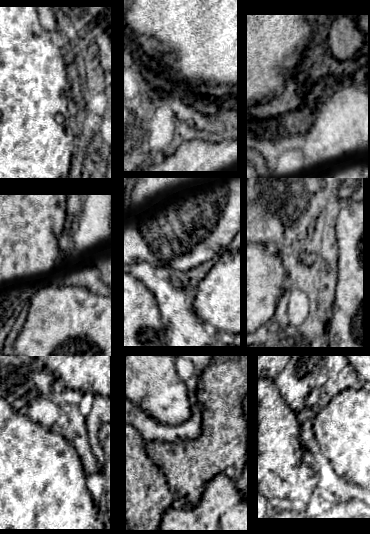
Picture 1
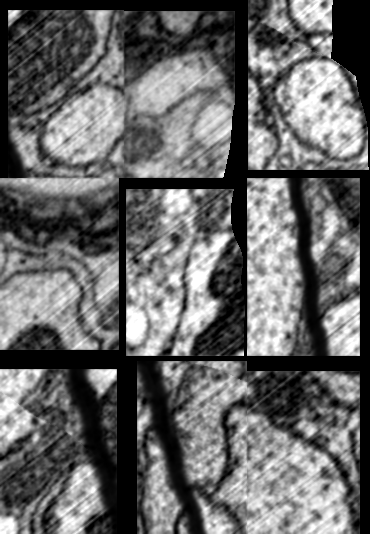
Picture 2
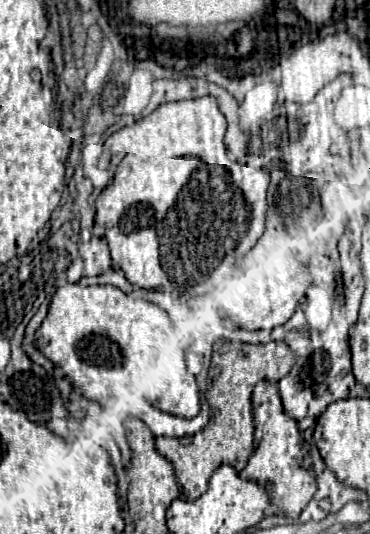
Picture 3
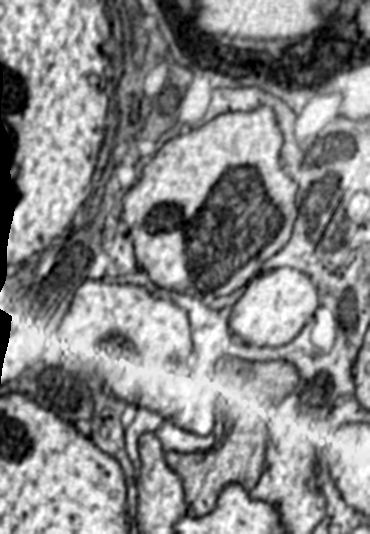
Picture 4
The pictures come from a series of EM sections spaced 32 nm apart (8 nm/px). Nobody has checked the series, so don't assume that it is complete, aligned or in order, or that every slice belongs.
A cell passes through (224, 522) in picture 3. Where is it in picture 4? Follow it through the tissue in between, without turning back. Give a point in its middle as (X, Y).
(239, 523)

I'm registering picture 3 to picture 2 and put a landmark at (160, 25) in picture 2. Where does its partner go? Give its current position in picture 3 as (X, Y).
(298, 14)

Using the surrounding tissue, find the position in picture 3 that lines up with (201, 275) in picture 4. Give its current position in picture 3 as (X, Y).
(180, 271)

